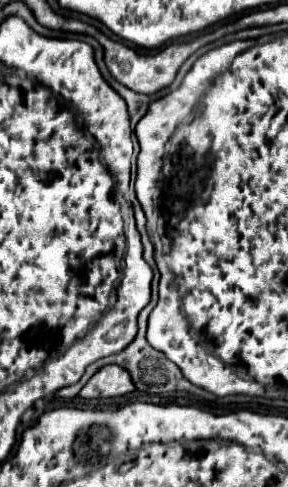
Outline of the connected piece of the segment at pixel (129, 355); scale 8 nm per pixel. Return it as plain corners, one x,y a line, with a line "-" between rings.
144,310
144,312
140,314
140,318
138,318
138,326
140,326
138,336
134,338
134,342
132,342
128,348
124,348
120,354
114,354
114,356
108,356
108,358
102,358
102,360
90,364
90,366
86,368
84,376
80,378
80,382
62,388
62,390
58,392
58,396
60,396
60,398
74,398
74,396
84,388
84,384
94,376
94,372
98,372
98,370
100,370
102,366
106,366
106,364
118,364
118,366
122,366
122,368
130,374
132,382
136,384
136,388
138,388
140,392
148,392
148,394
164,394
164,392
184,390
184,392
192,392
192,394
196,394
196,396
200,396
200,398
204,398
204,400
216,400
216,396
212,396
210,392
206,392
206,390
202,390
202,388
190,384
190,382
182,376
182,372
174,366
174,362
166,360
166,356
162,356
158,350
150,348
150,344
146,342
146,316
148,316
148,310

